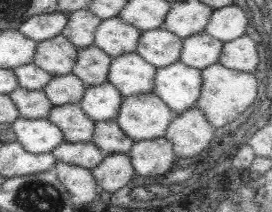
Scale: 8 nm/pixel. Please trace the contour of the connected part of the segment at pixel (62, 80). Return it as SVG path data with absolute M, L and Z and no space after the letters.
M72 73L52 76L42 89L53 106L66 103L78 104L83 97L86 85Z

